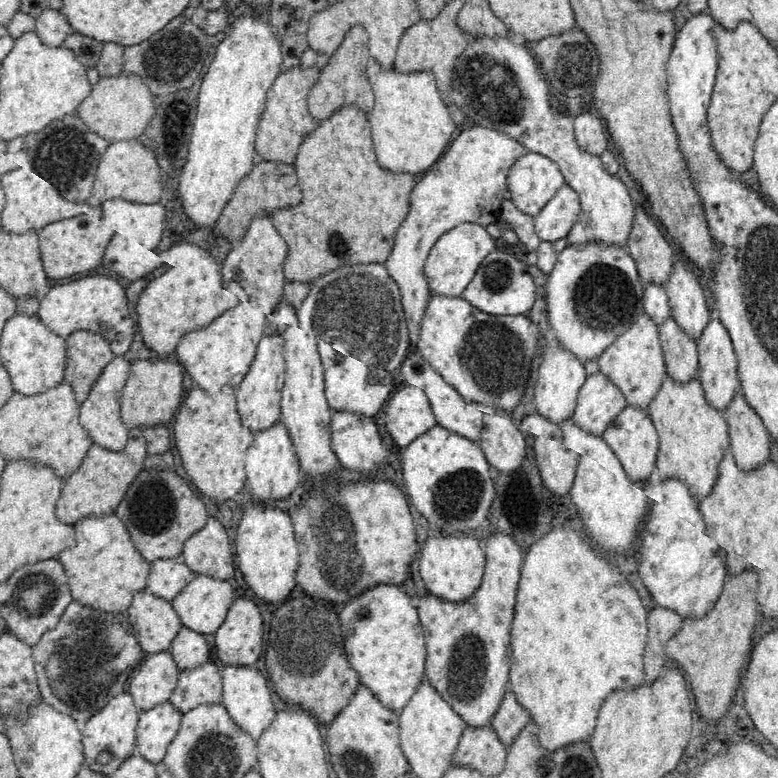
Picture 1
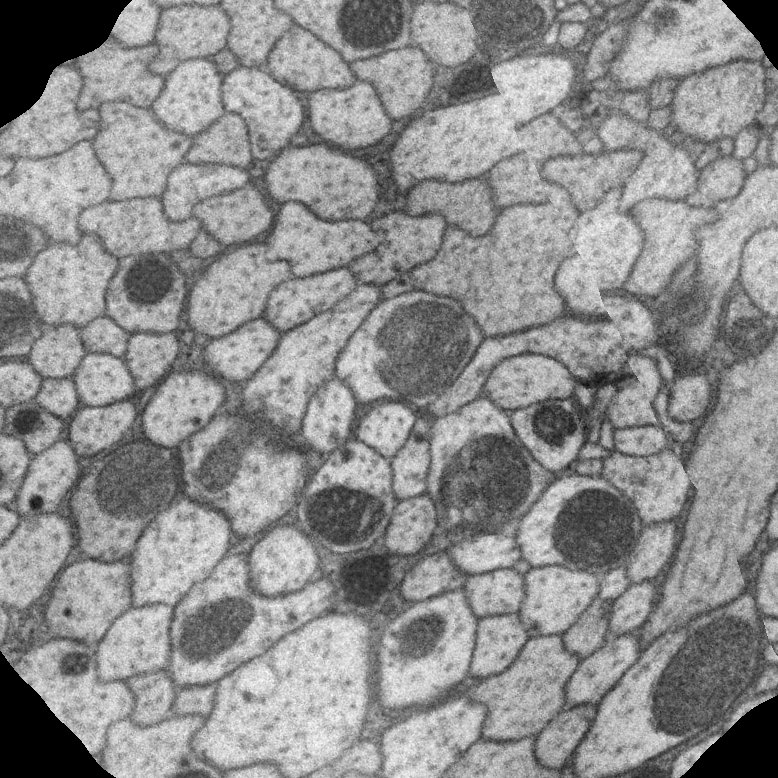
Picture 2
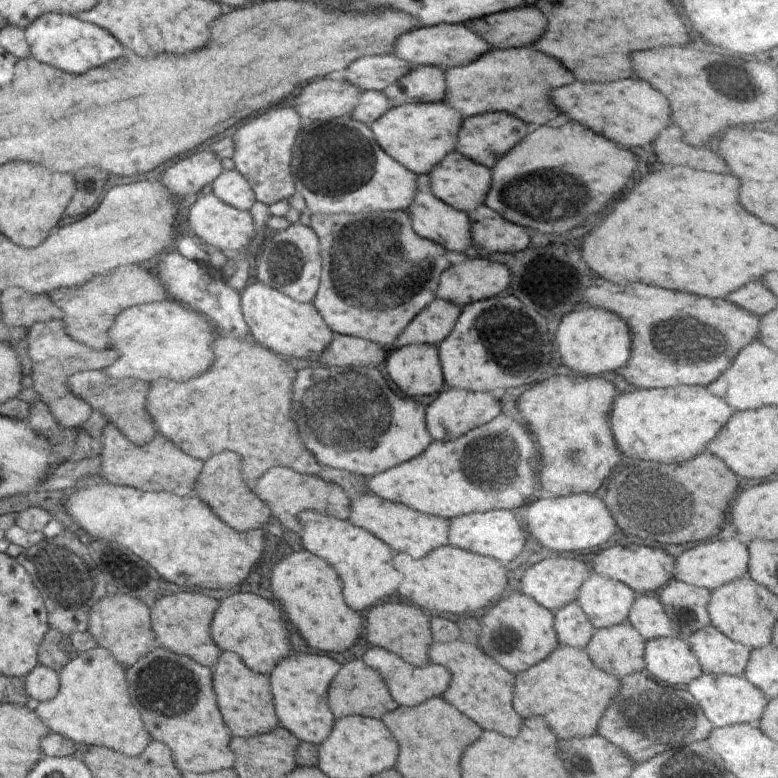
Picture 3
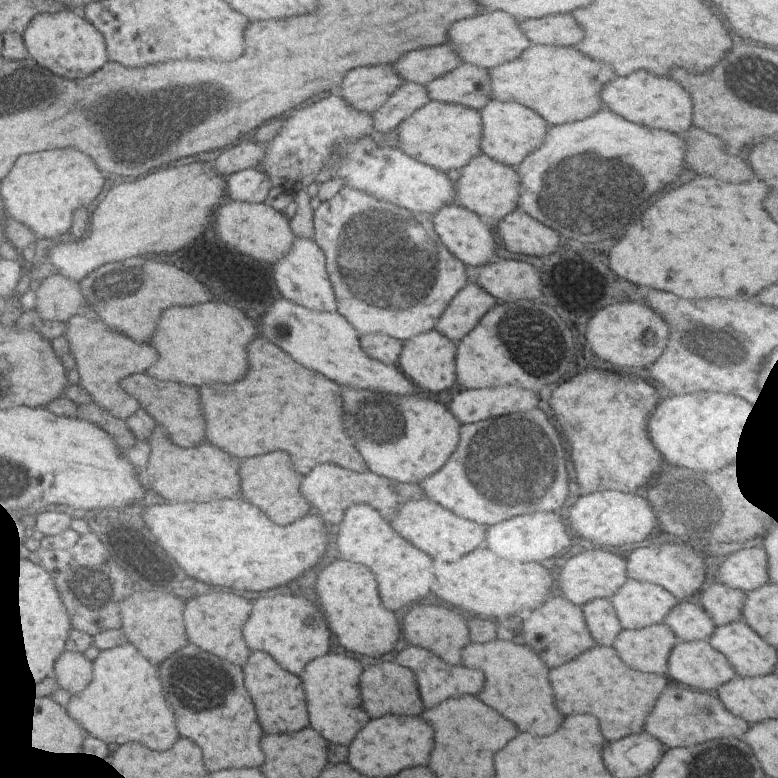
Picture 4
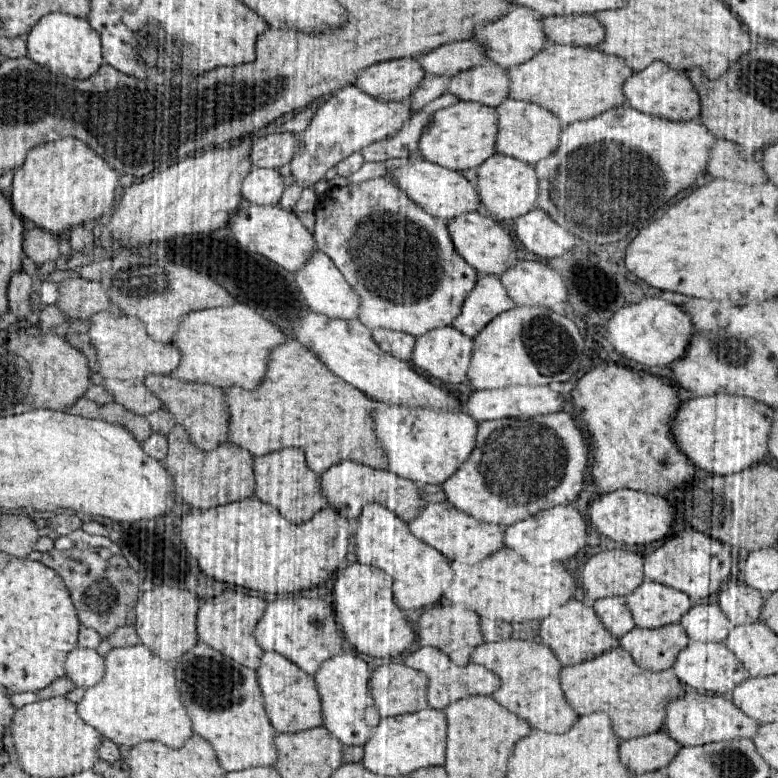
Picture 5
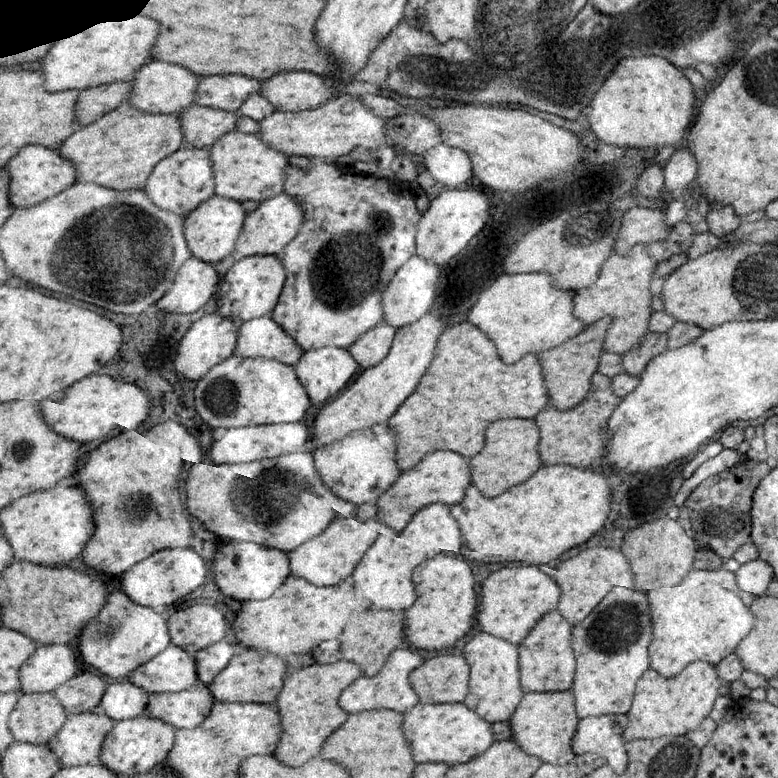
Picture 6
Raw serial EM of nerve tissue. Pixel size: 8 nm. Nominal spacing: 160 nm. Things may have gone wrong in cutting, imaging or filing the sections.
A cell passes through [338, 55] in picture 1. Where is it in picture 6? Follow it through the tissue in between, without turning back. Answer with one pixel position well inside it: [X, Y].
[567, 370]

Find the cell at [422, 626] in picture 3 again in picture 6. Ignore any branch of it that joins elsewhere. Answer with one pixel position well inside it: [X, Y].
[368, 639]

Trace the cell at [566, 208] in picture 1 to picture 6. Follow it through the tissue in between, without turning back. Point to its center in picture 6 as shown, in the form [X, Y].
[446, 165]

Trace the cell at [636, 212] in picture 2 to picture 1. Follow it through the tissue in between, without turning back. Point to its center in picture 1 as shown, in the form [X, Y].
[432, 47]

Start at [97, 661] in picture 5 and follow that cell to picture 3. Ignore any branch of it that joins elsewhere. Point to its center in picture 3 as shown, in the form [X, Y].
[43, 683]

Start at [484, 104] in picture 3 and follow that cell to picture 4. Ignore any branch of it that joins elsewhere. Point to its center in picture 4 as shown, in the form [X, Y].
[563, 85]

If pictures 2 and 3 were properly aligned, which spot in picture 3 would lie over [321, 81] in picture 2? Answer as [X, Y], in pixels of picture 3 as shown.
[230, 675]

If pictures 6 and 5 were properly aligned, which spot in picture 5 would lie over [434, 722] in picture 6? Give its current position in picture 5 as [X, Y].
[426, 727]

